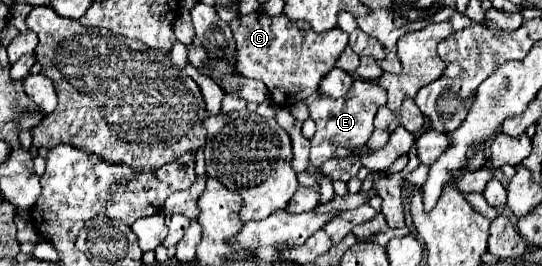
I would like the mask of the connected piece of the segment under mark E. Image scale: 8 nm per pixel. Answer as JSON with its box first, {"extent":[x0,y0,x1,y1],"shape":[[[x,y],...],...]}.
{"extent":[310,78,386,166],"shape":[[[356,78],[344,98],[332,100],[328,96],[318,96],[310,104],[310,118],[316,124],[316,134],[312,136],[312,148],[310,148],[310,162],[314,166],[322,166],[326,160],[332,158],[332,152],[336,148],[358,148],[368,142],[368,138],[374,132],[374,116],[380,106],[386,104],[386,94],[384,88],[378,82],[368,82],[362,78]]]}

